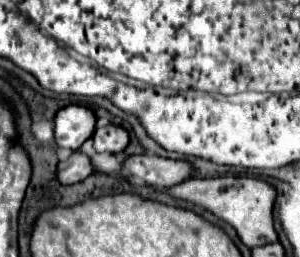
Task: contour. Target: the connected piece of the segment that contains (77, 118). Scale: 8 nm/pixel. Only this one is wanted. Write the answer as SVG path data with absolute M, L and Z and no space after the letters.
M65 106L55 116L55 144L59 148L79 150L79 146L91 138L95 128L95 116L85 106Z

